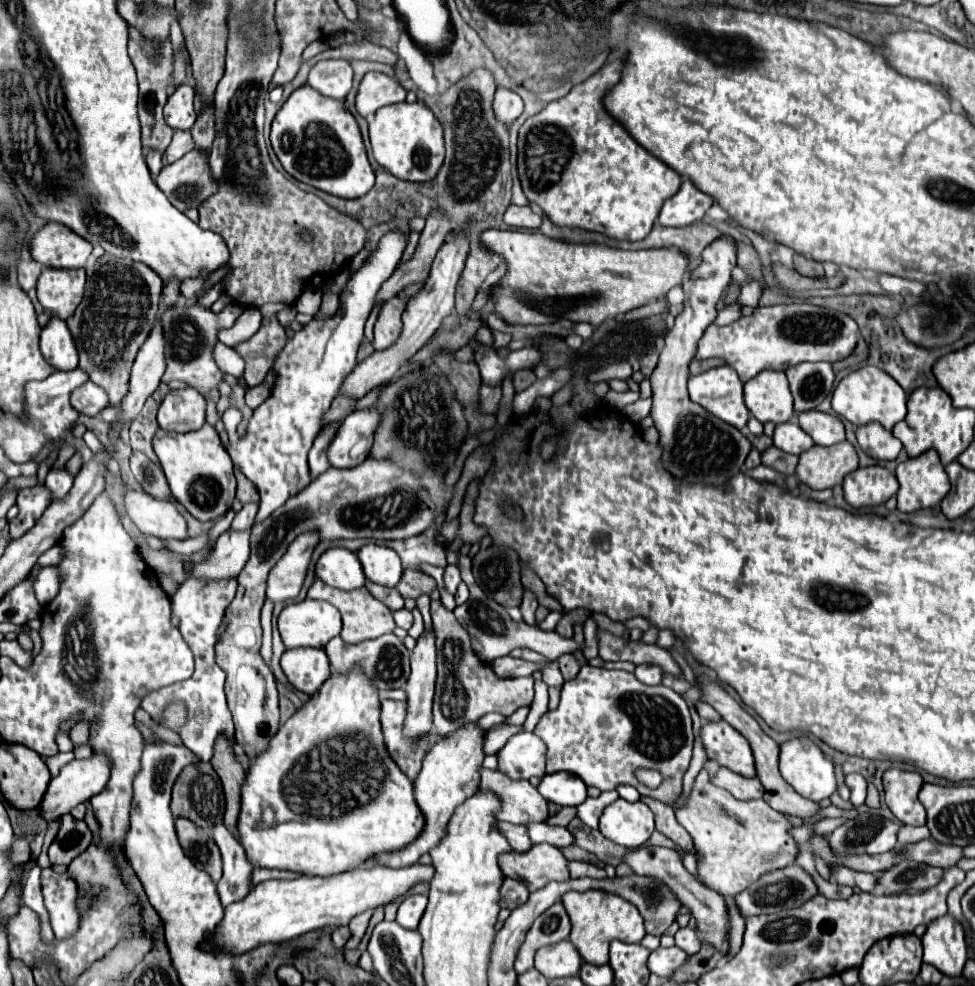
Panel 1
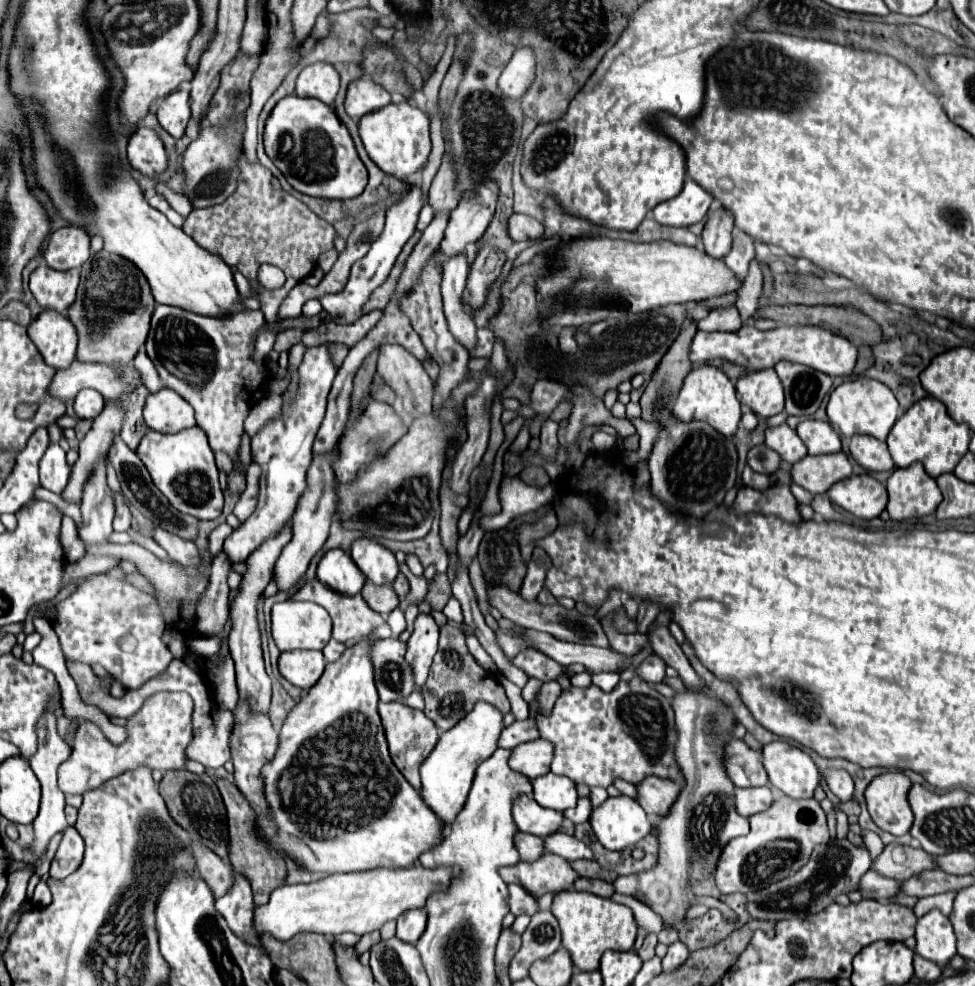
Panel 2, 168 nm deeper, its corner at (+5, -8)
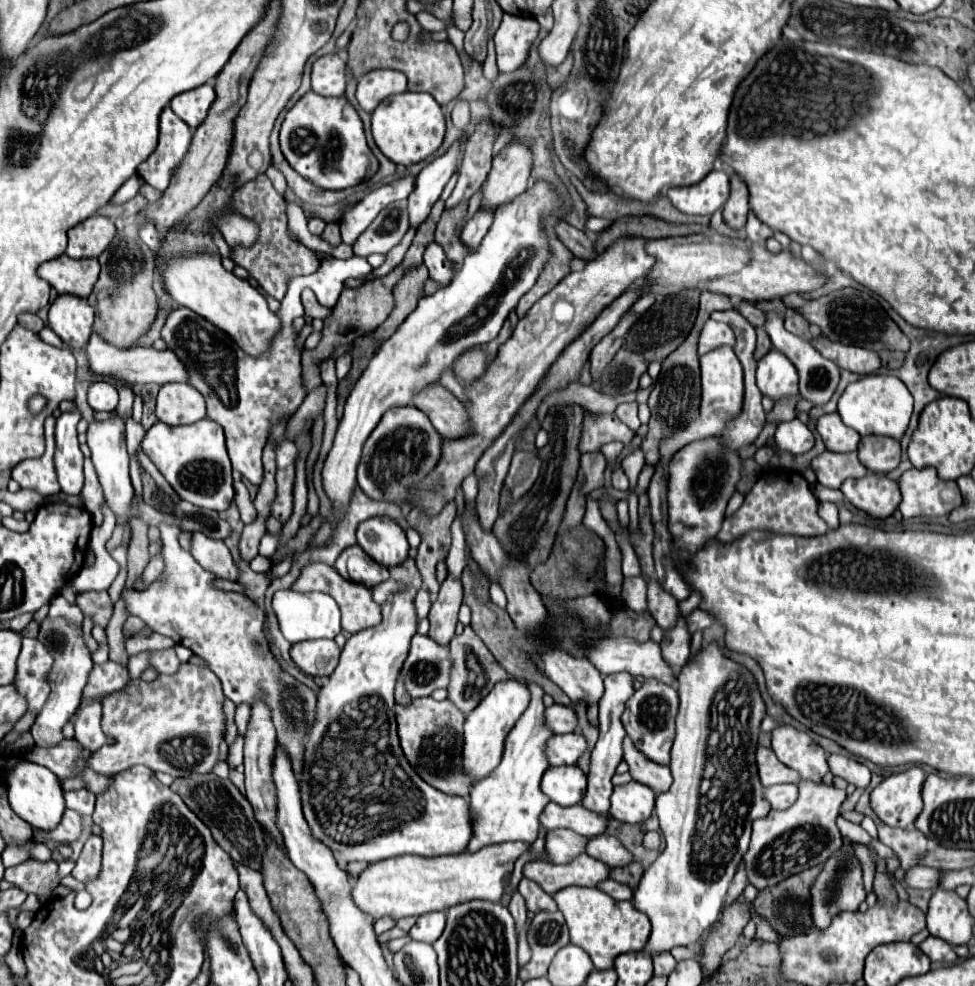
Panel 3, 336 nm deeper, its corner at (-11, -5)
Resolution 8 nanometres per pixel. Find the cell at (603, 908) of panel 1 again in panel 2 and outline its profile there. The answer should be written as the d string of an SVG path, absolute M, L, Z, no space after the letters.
M562 890L552 900L552 914L562 932L562 946L570 952L578 970L598 970L600 958L606 950L632 950L636 940L636 922L628 906L616 904L610 898L600 898L590 892Z

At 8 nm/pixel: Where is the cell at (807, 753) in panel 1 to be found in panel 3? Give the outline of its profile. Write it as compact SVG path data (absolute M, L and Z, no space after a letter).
M782 725L772 731L772 749L790 769L800 773L800 781L822 781L828 773L824 749L802 731Z

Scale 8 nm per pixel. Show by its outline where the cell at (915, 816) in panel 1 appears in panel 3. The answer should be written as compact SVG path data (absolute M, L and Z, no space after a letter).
M918 765L886 777L870 793L872 809L890 827L906 829L914 825L918 813L924 809L922 803L924 779L926 773Z

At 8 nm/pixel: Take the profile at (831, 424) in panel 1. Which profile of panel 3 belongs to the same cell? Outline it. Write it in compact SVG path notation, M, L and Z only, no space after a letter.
M838 413L822 415L816 425L828 451L856 451L860 435L840 421Z

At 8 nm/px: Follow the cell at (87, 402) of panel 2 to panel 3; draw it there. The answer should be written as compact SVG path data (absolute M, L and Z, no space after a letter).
M96 381L88 389L88 405L94 411L114 411L118 405L118 391L108 381Z

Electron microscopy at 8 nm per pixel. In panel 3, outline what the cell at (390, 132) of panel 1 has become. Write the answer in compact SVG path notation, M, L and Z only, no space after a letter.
M400 93L384 99L372 113L372 135L380 151L396 165L410 167L434 155L446 133L446 119L442 107L428 93Z

